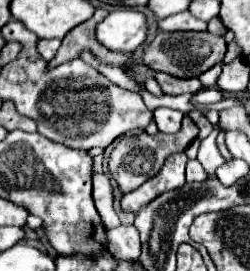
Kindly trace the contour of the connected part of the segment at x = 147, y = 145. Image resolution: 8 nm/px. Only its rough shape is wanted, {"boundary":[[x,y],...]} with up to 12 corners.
{"boundary":[[190,117],[176,135],[126,135],[108,163],[122,193],[154,177],[198,137]]}

